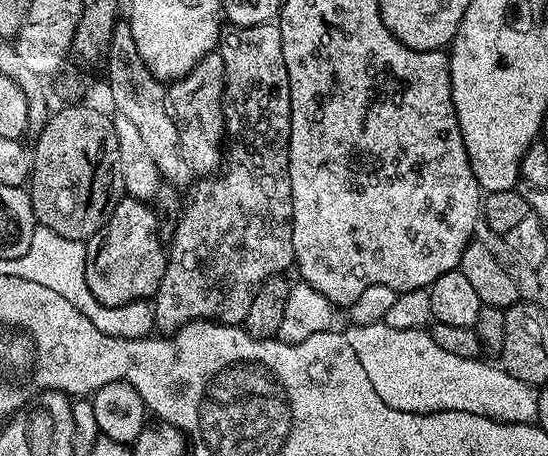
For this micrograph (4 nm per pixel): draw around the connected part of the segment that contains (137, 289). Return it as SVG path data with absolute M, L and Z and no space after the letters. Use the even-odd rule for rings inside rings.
M124 197L105 225L85 240L86 280L92 297L111 308L146 301L158 291L166 272L167 252L157 235L158 218L149 202Z

